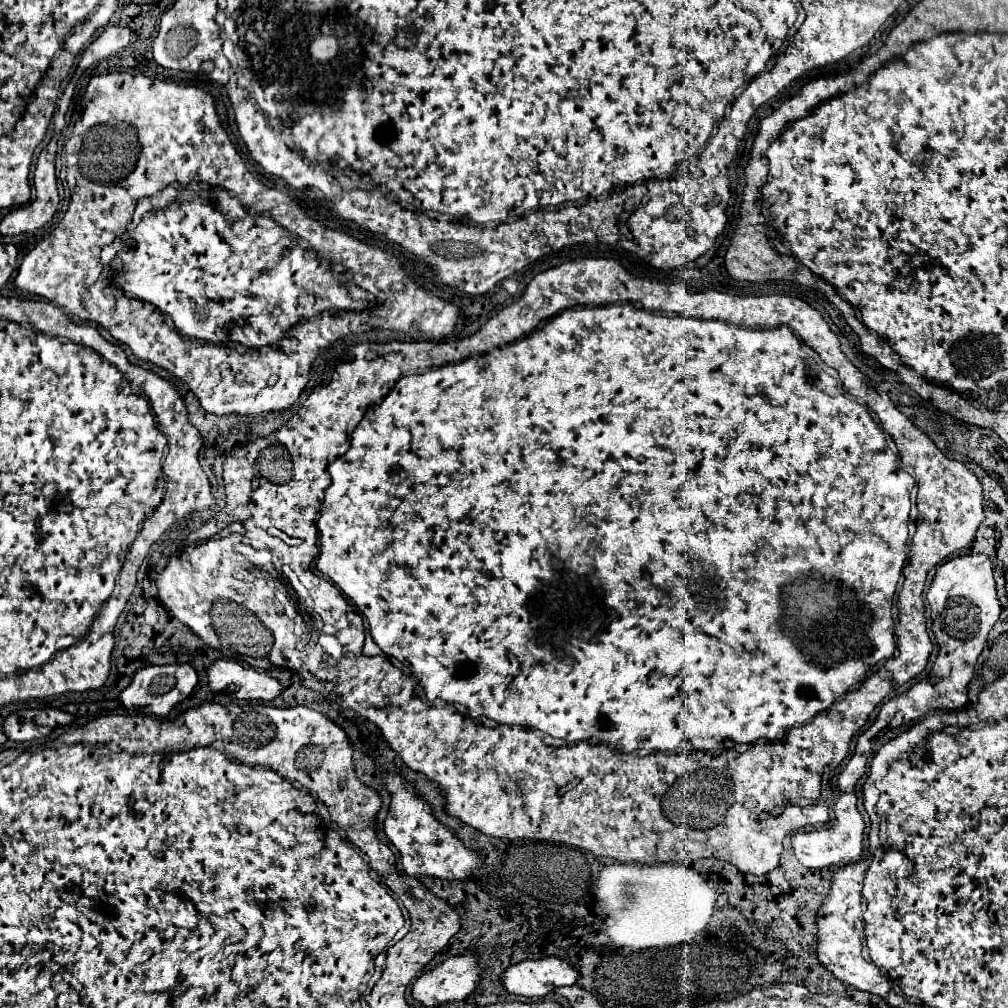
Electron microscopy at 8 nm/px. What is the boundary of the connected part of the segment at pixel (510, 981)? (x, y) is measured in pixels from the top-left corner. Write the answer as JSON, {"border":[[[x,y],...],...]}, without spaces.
{"border":[[[560,958],[524,960],[510,966],[502,976],[502,986],[516,996],[542,998],[558,986],[572,986],[578,978],[576,968]]]}

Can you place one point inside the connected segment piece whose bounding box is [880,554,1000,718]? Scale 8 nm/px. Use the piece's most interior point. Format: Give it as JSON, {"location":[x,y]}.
{"location":[963,600]}

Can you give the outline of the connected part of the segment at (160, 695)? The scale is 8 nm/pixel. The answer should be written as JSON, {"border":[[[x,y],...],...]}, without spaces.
{"border":[[[166,664],[166,666],[144,666],[140,670],[136,670],[132,682],[128,684],[128,688],[124,688],[118,696],[118,700],[122,702],[122,706],[126,710],[134,710],[136,714],[140,714],[142,710],[148,710],[148,714],[154,716],[166,716],[178,702],[182,702],[198,684],[198,676],[196,670],[190,664]]]}

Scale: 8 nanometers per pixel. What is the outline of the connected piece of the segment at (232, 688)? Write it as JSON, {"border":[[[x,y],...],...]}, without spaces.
{"border":[[[214,660],[206,670],[208,684],[214,692],[230,692],[238,700],[274,700],[282,684],[264,672],[244,668],[234,660]]]}

